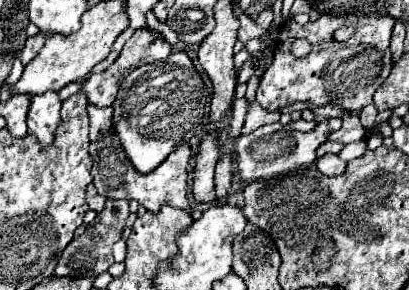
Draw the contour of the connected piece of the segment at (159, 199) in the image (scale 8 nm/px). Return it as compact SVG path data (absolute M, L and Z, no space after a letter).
M88 103L88 117L90 117L90 155L94 161L92 167L92 177L94 177L94 187L98 189L100 195L106 199L136 199L140 205L144 205L148 211L154 211L162 205L172 205L180 209L188 209L188 163L192 159L190 145L180 145L176 147L168 159L158 165L152 173L138 173L130 161L124 161L120 157L120 139L114 133L112 127L112 107L96 107Z

